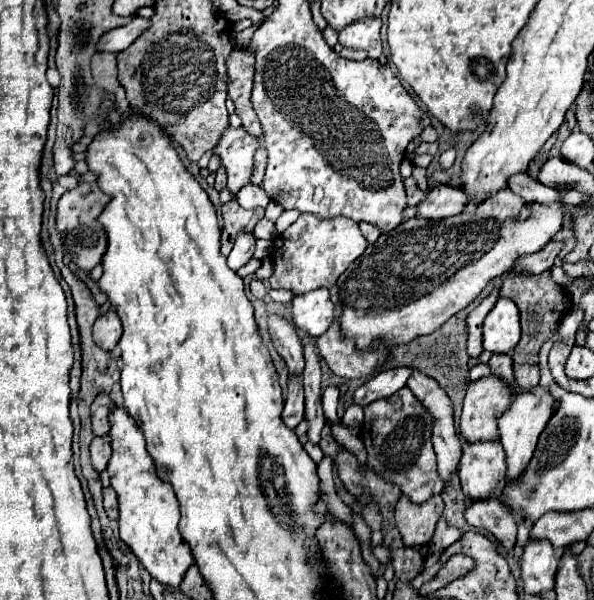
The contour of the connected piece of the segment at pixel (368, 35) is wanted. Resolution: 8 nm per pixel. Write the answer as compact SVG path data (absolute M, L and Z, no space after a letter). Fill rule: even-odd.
M363 17L353 25L347 25L339 31L339 43L343 47L365 49L371 59L379 59L383 55L383 43L379 37L381 19L379 17Z

